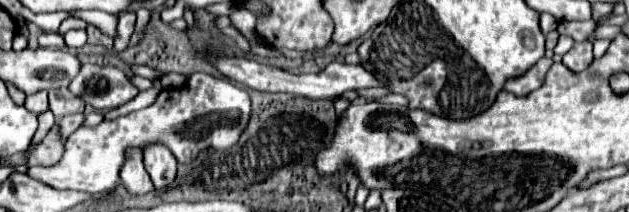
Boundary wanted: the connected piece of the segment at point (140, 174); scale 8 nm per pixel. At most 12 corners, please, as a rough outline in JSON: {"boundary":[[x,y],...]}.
{"boundary":[[140,148],[126,150],[120,180],[130,194],[148,194],[154,184]]}

